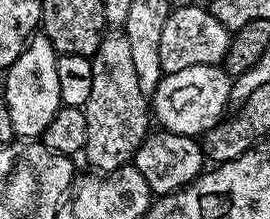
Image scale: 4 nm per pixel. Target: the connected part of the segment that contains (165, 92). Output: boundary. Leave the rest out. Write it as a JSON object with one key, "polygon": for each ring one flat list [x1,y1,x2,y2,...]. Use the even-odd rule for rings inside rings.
{"polygon":[[190,65,190,69,178,69,178,73,161,78,150,97,151,114,163,130,199,137,225,118,230,107,232,80,233,76,220,65]]}

